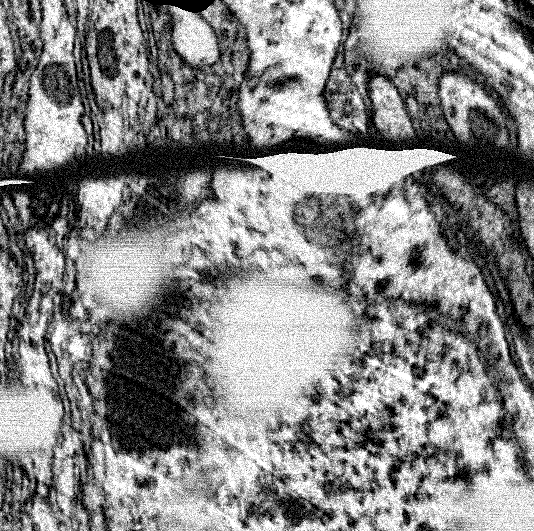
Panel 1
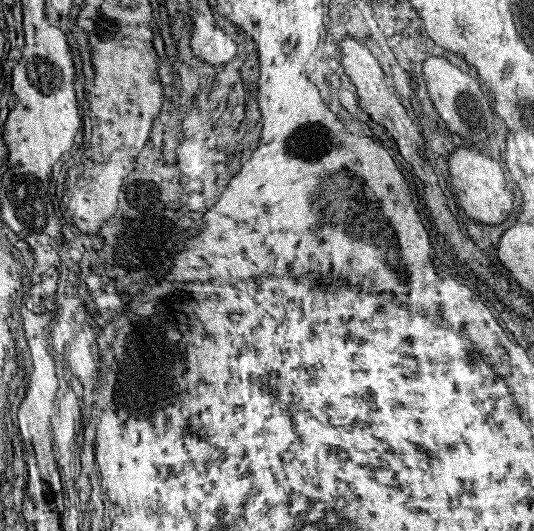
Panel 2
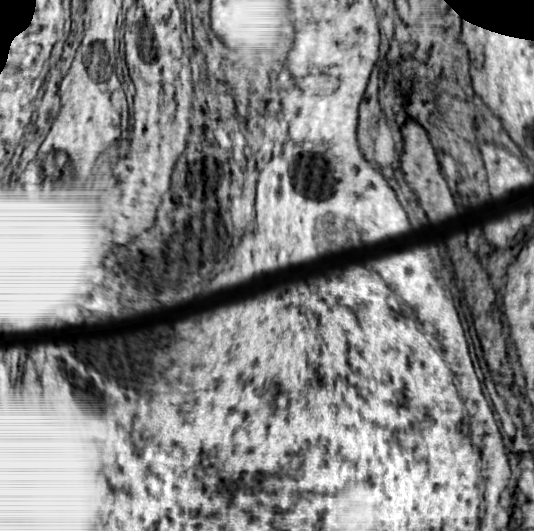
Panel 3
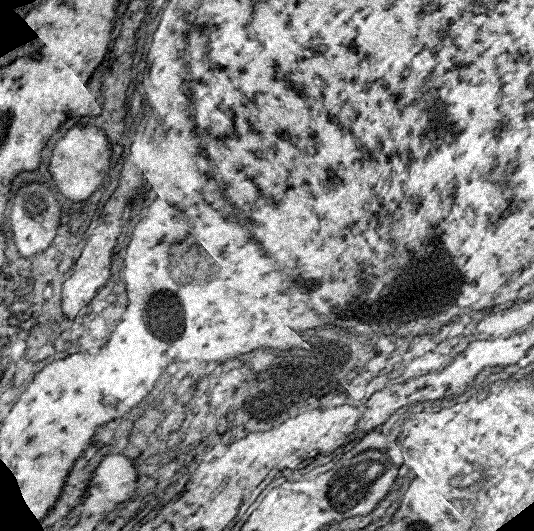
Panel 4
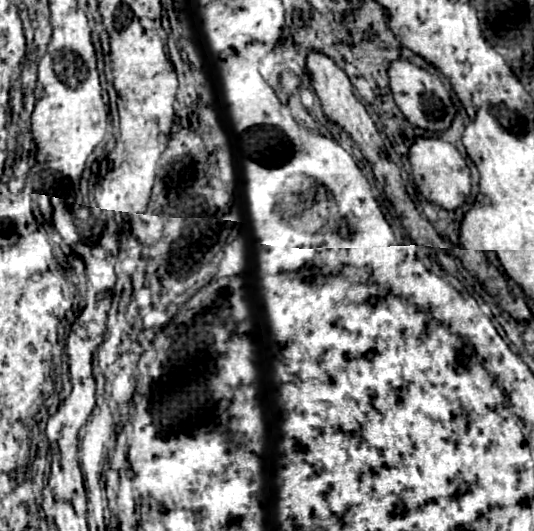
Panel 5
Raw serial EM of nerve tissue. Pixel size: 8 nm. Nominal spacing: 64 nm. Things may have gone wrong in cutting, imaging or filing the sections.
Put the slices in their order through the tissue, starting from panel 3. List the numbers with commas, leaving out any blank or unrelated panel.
3, 1, 4, 5, 2

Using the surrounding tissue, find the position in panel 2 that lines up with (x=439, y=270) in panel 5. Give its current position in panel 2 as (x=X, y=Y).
(x=450, y=280)

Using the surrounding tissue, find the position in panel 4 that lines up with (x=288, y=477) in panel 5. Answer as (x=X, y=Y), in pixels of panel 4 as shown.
(x=413, y=112)

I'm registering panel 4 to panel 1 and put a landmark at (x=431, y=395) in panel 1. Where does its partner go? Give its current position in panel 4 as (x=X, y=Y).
(x=245, y=47)

